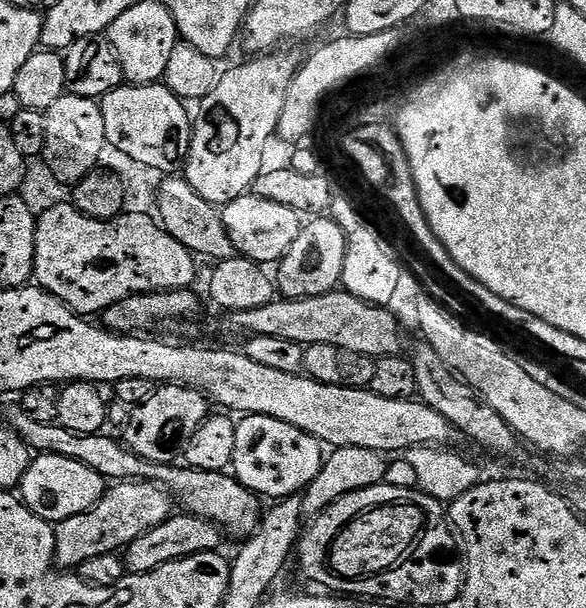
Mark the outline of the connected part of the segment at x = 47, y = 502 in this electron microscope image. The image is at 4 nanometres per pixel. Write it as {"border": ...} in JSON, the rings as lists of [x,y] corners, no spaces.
{"border":[[[43,451],[32,460],[25,479],[20,483],[18,492],[24,505],[41,519],[58,523],[73,519],[73,515],[88,513],[109,488],[108,482],[93,467],[72,457],[62,457],[50,451]]]}

